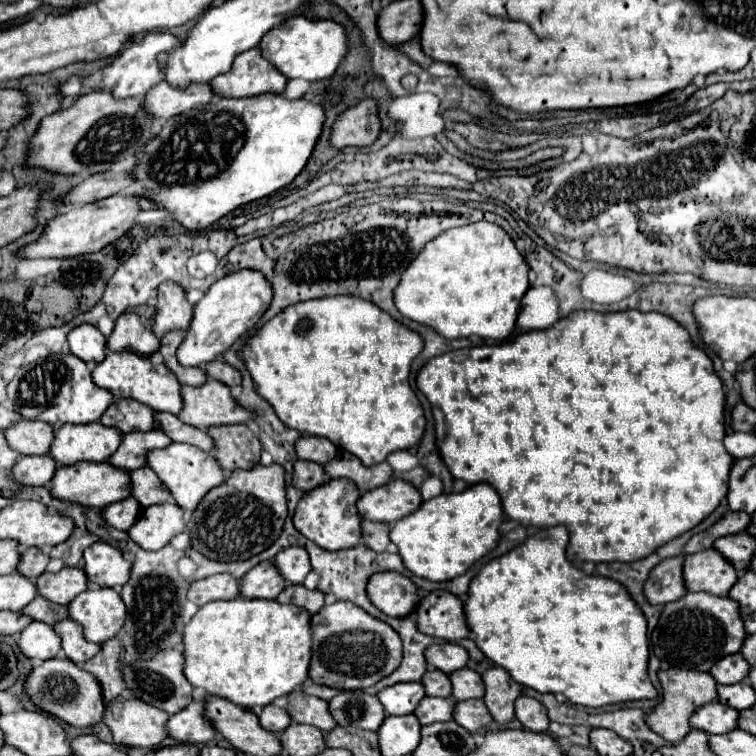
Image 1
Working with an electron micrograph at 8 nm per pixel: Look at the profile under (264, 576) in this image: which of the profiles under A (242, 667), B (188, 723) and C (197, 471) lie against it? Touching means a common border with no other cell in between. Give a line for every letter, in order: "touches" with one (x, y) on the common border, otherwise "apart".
A: touches (258, 597)
B: apart
C: apart

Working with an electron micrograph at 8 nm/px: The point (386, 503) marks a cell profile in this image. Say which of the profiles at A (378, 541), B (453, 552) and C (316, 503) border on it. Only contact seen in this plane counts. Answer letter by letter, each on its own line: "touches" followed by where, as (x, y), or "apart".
A: touches (378, 521)
B: touches (408, 515)
C: touches (358, 508)

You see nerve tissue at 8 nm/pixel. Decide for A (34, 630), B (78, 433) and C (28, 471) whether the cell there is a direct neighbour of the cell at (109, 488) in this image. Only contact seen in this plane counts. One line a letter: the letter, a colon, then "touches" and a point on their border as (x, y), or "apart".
A: apart
B: touches (83, 460)
C: touches (53, 475)

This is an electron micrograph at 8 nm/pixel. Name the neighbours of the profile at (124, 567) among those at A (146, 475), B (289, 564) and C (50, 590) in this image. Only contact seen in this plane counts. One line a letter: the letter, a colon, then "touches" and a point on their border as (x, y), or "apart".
A: apart
B: apart
C: touches (86, 577)

